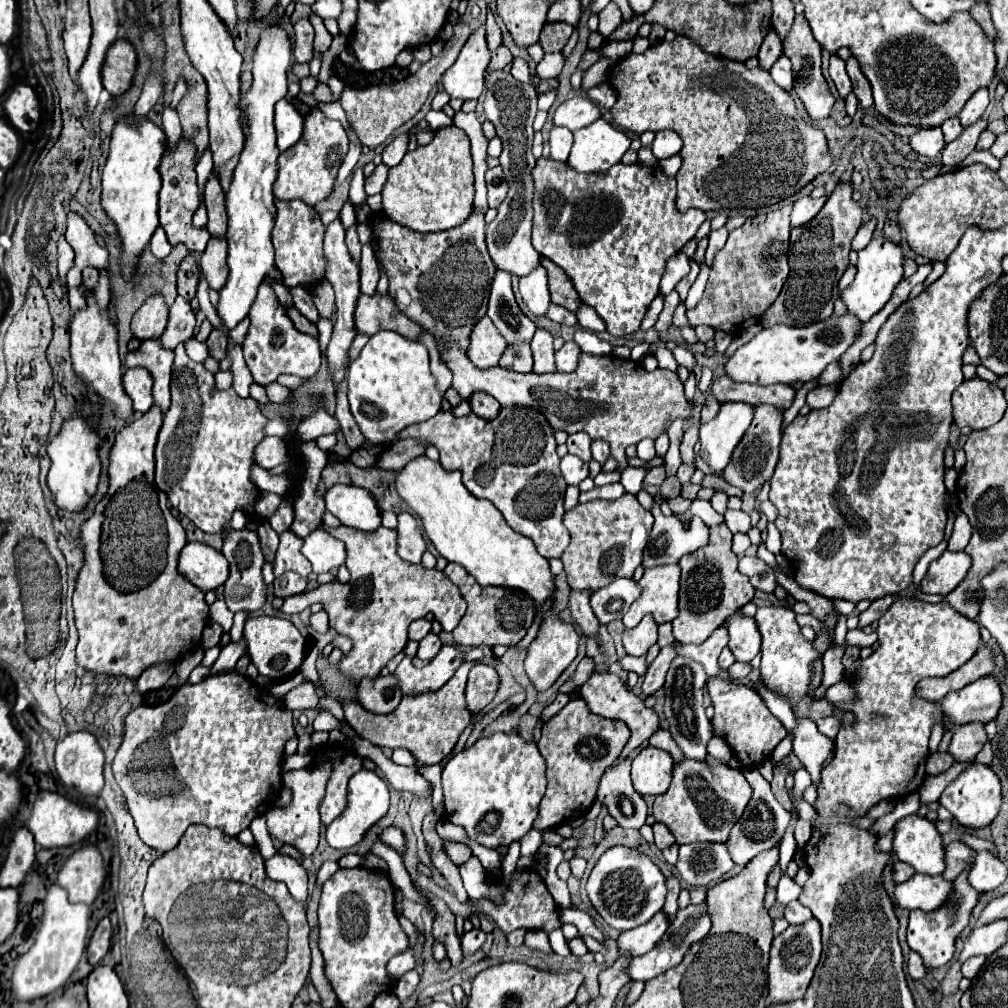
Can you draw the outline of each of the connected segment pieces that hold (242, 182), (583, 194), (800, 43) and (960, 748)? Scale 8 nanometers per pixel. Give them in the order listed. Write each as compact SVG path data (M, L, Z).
M268 26L260 32L252 74L254 82L248 94L240 100L240 110L244 114L244 134L246 148L240 156L240 162L234 170L230 190L226 194L226 212L228 212L228 280L224 288L218 292L216 312L222 324L232 330L238 322L248 316L248 310L256 298L256 290L262 284L264 276L274 268L274 246L270 240L272 222L276 216L272 184L276 182L276 132L274 132L274 104L286 96L286 70L292 58L292 42L288 32L282 26Z
M538 158L536 166L538 168L538 234L532 234L532 244L534 248L540 252L540 256L552 260L556 266L560 266L566 276L572 280L580 300L584 304L590 304L598 316L606 322L606 332L612 336L630 336L634 332L640 330L642 318L650 306L650 302L658 296L658 288L660 288L660 278L664 274L664 266L666 260L670 260L676 252L682 250L682 246L692 240L698 232L698 228L702 226L702 222L706 220L706 214L702 210L688 210L684 214L676 212L676 180L672 176L666 176L664 170L656 164L656 166L644 166L644 164L632 164L632 166L624 166L622 162L612 166L608 172L602 174L578 174L576 170L572 170L566 162L556 162L552 158Z
M800 14L796 16L794 20L794 26L784 42L784 54L792 60L792 66L794 66L794 78L796 78L796 86L794 86L794 92L800 96L800 100L804 102L804 108L806 112L810 114L812 120L822 120L822 118L828 118L830 116L830 110L834 106L834 96L830 94L828 90L828 84L822 76L822 70L820 70L820 64L822 64L822 46L814 40L812 36L812 30L806 22L806 18Z
M968 722L964 726L956 726L948 752L958 762L966 762L966 760L976 758L976 754L982 750L986 740L988 740L988 736L986 736L984 724L980 724L980 722Z

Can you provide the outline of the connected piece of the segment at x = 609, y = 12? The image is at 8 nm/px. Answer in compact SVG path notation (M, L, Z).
M610 2L602 12L598 12L598 32L602 34L602 38L608 38L620 24L622 24L622 14L614 2Z

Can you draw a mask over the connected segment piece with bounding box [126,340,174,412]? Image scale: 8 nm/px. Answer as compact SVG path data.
M144 340L136 352L126 356L126 366L142 366L154 378L154 404L164 412L170 406L170 374L174 352L164 348L158 340Z

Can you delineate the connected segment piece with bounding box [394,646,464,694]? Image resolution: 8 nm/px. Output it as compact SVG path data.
M442 646L438 656L422 668L414 668L410 656L404 656L394 674L400 680L404 694L420 694L444 686L462 662L464 654L456 646Z

